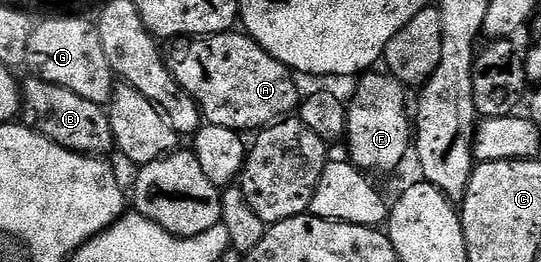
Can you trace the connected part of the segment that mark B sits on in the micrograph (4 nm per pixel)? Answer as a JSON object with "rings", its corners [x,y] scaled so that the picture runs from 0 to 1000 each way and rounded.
{"rings":[[[72,294],[57,298],[41,317],[41,454],[50,481],[148,592],[200,599],[209,588],[211,492],[203,492],[203,447],[187,397],[159,385],[159,370],[144,370],[144,355],[115,340],[115,324],[89,317]]]}

